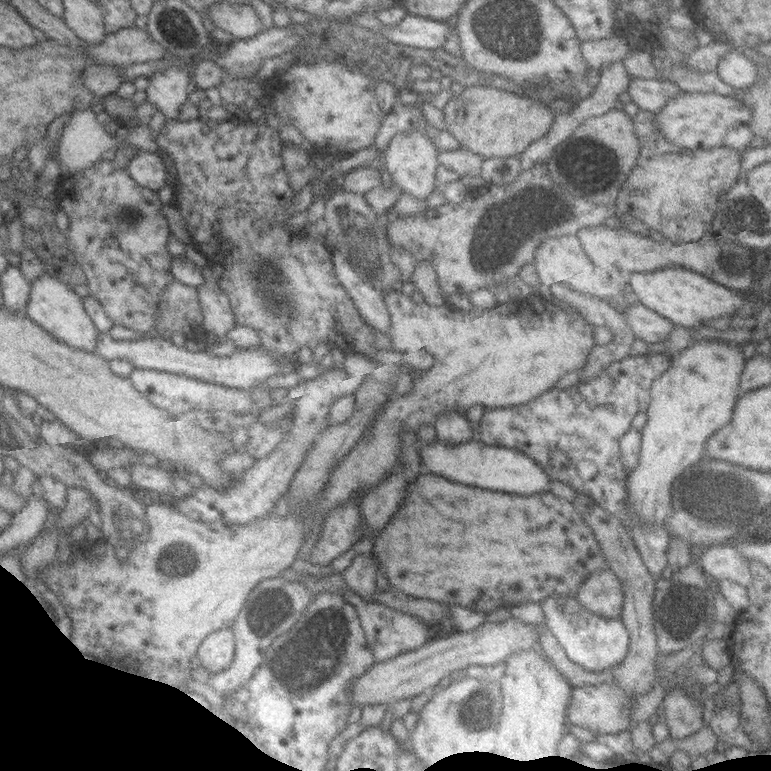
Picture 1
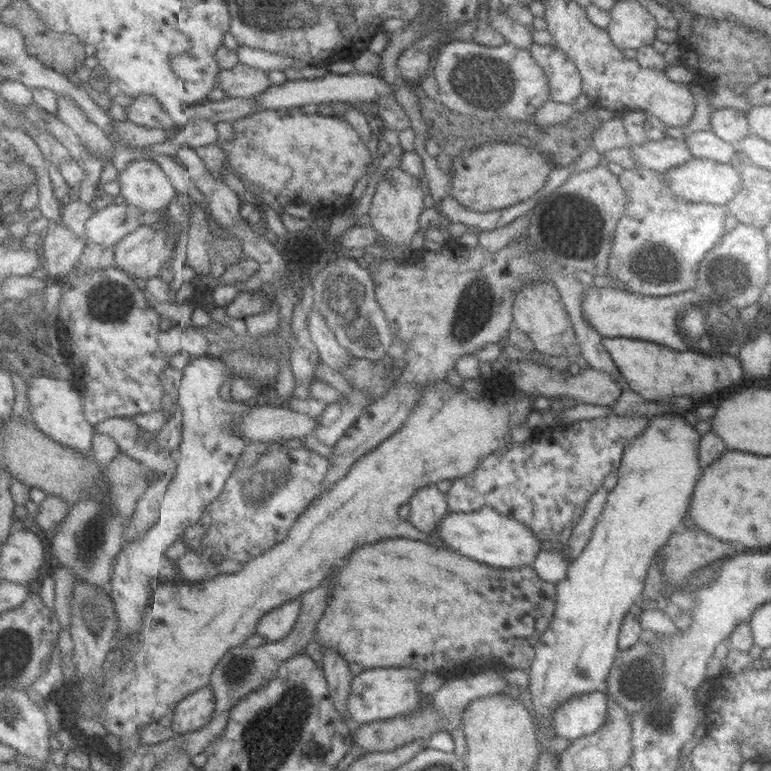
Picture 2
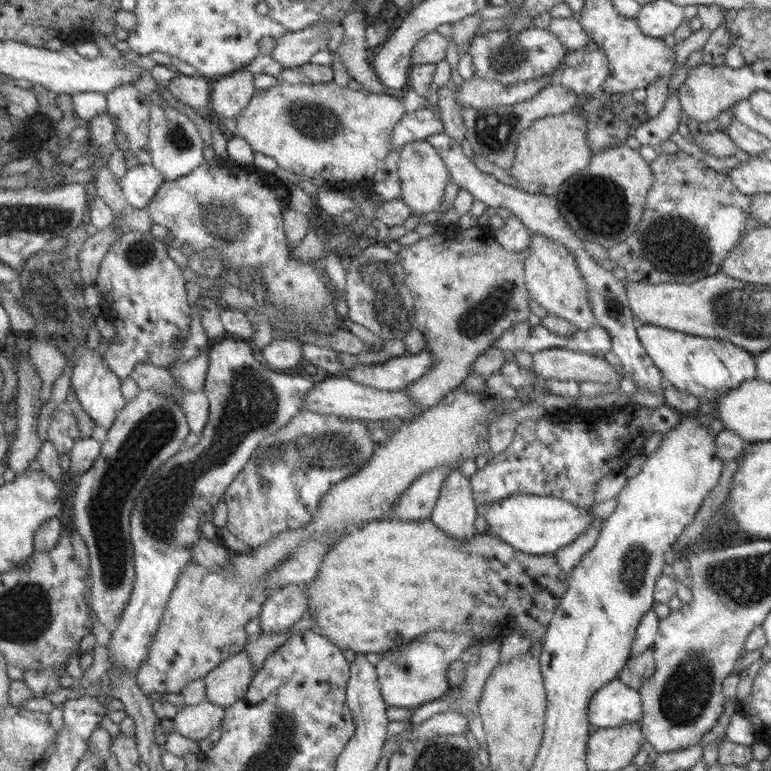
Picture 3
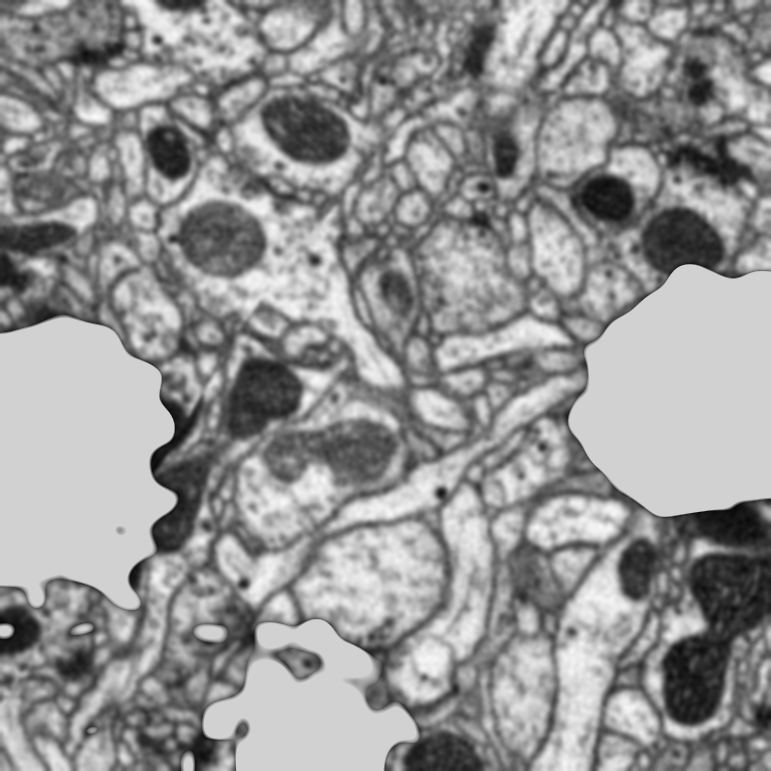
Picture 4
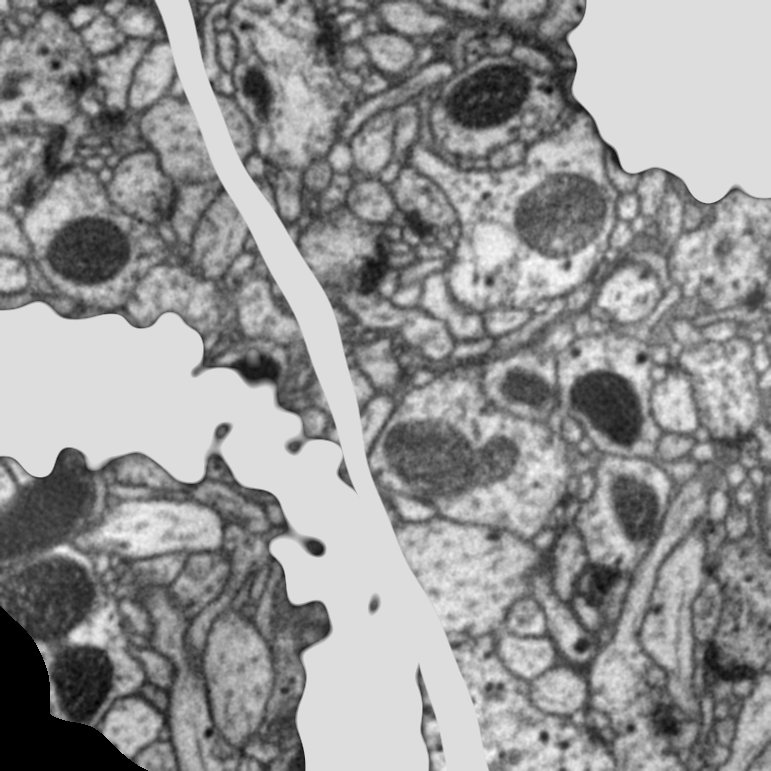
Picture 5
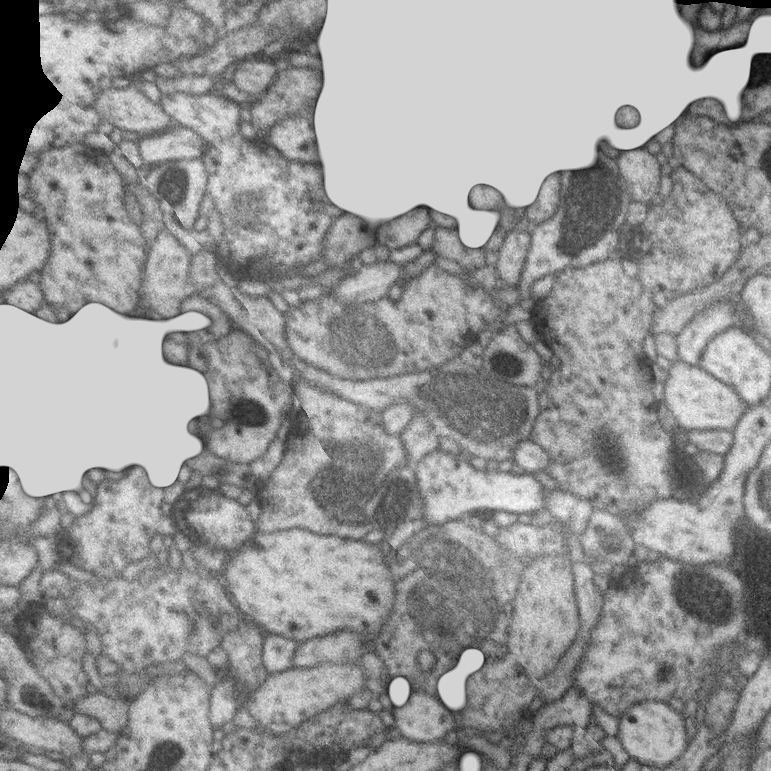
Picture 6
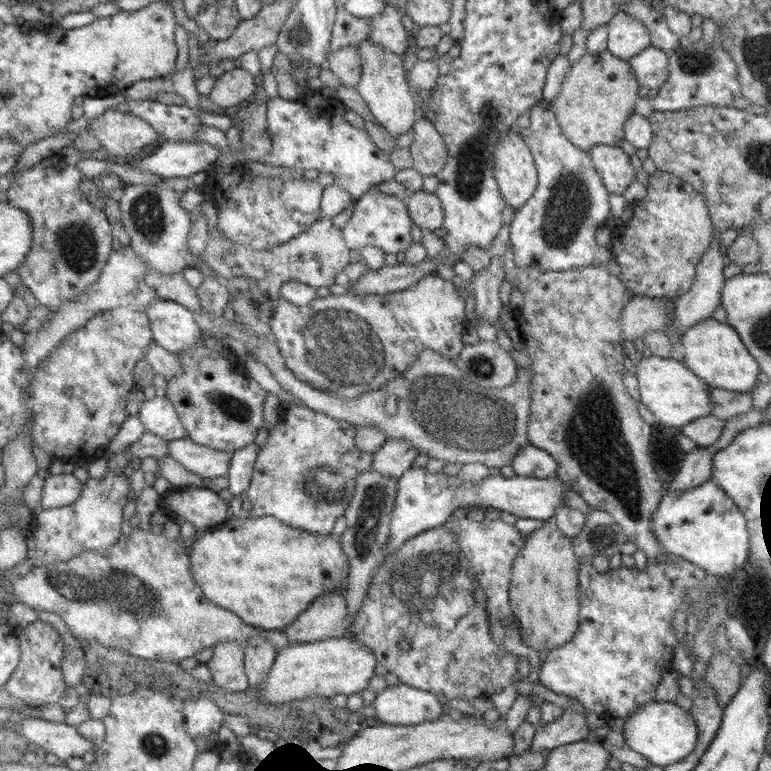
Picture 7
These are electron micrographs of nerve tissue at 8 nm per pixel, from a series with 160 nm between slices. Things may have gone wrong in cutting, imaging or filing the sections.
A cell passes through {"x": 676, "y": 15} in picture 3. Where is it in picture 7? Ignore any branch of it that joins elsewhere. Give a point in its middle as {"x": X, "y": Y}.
{"x": 627, "y": 37}

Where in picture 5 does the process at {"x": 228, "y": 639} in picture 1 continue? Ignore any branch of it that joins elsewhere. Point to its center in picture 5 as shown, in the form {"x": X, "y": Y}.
{"x": 527, "y": 658}

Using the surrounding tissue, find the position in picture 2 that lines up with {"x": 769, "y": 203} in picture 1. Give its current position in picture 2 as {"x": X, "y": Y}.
{"x": 753, "y": 261}

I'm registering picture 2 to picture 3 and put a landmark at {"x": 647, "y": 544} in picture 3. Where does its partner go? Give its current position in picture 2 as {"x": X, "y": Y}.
{"x": 626, "y": 558}

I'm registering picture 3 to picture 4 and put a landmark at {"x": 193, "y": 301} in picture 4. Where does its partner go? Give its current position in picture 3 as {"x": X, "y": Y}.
{"x": 197, "y": 284}

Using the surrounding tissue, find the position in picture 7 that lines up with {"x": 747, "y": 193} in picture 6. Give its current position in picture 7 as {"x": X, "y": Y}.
{"x": 723, "y": 185}

